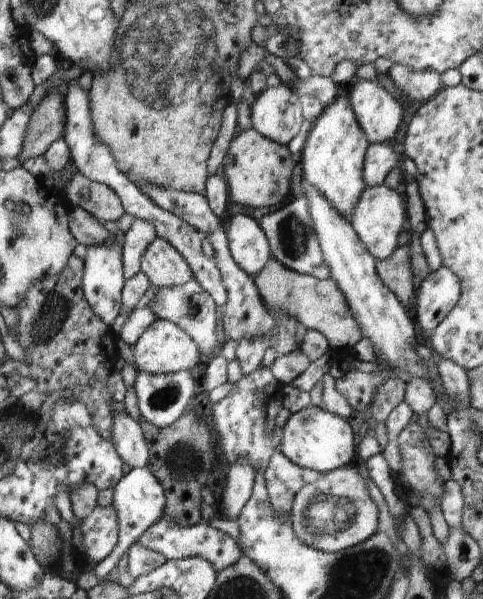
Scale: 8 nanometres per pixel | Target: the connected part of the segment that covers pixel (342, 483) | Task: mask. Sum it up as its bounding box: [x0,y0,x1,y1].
[288,462,378,552]

